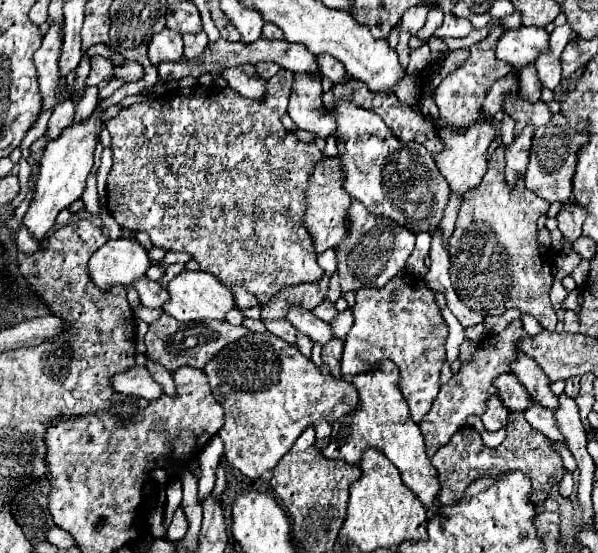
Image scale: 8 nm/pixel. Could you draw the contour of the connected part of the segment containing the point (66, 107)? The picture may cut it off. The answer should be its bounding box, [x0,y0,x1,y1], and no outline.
[46,100,74,142]

